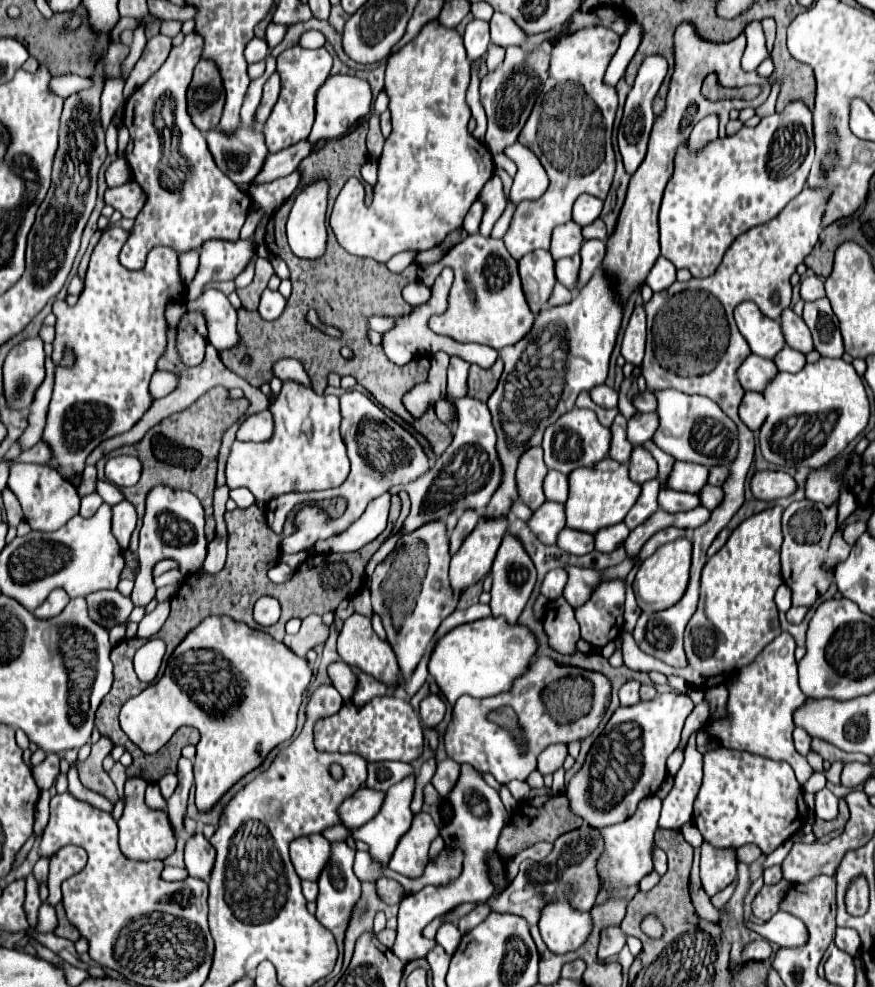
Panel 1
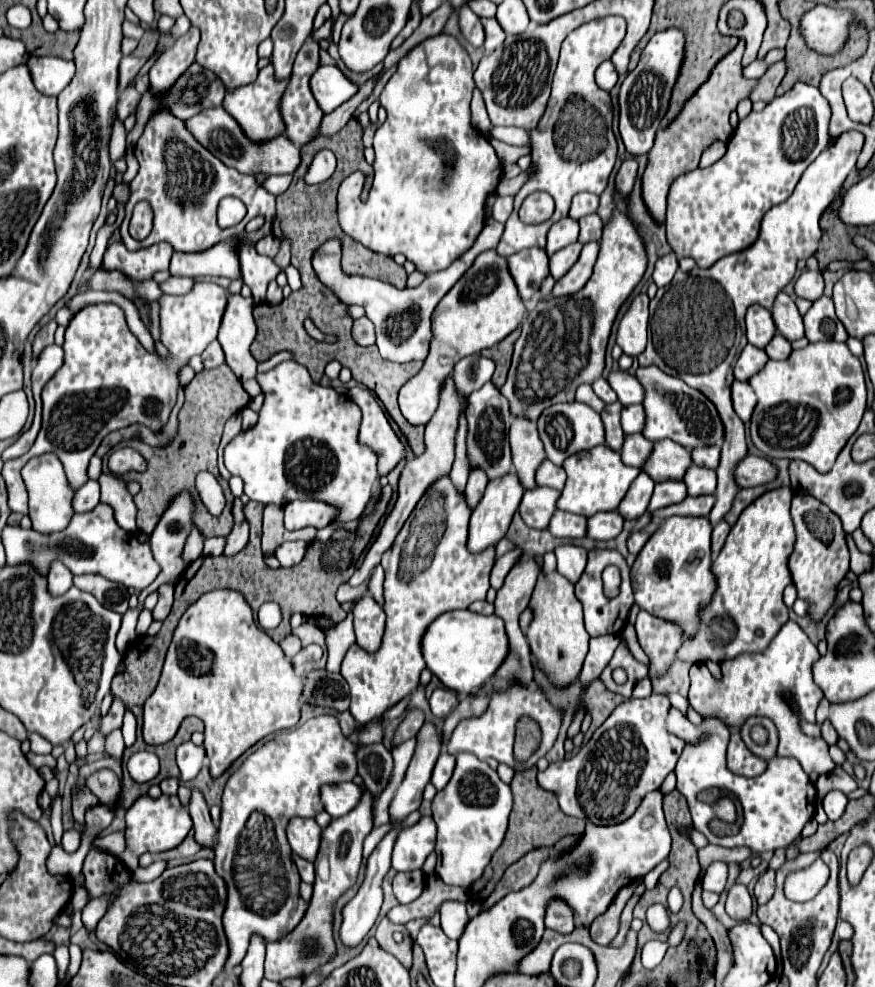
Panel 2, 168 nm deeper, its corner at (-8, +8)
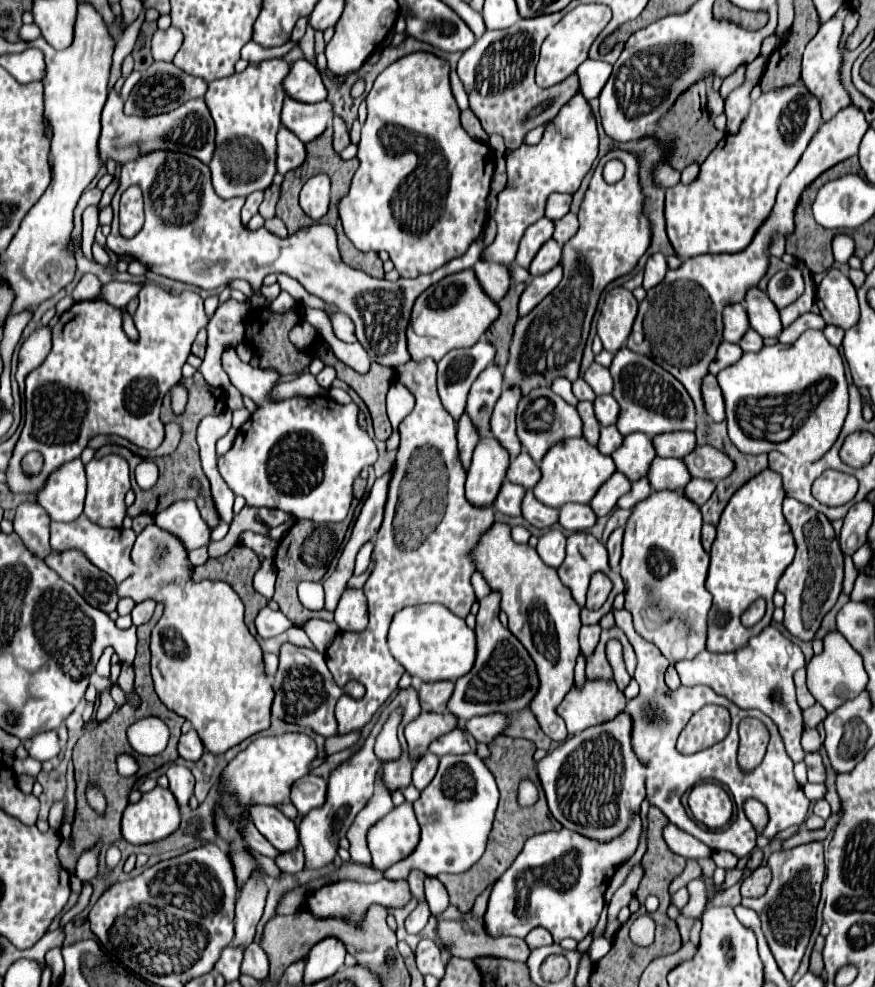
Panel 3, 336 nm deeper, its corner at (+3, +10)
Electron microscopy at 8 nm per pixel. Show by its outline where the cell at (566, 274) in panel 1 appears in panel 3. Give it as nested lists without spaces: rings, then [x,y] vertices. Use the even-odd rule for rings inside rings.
[[[548,240],[542,244],[542,248],[538,250],[538,254],[534,256],[532,264],[530,264],[530,274],[532,276],[540,276],[548,270],[552,270],[558,262],[560,262],[560,244],[556,240]]]

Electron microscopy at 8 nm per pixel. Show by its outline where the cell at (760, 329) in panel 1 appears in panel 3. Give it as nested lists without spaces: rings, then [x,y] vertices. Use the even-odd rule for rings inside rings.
[[[730,304],[722,310],[722,322],[724,322],[724,340],[726,342],[738,342],[740,336],[748,330],[748,314],[744,312],[742,304]]]

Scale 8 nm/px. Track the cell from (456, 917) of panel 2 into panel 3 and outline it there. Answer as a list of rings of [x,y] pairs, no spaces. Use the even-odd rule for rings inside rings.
[[[426,878],[426,900],[430,904],[430,910],[432,914],[440,914],[450,902],[448,902],[448,894],[446,894],[446,888],[444,884],[438,880],[438,878]]]

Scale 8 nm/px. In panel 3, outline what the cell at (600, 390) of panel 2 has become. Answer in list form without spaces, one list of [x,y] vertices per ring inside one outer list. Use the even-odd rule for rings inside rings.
[[[578,378],[578,380],[574,380],[572,382],[572,392],[574,392],[574,396],[578,398],[578,400],[594,400],[596,398],[596,394],[592,392],[592,388],[582,380],[582,378]]]

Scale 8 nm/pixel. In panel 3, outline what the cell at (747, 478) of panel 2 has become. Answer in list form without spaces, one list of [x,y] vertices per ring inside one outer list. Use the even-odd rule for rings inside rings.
[[[708,444],[696,446],[690,454],[682,458],[682,462],[686,464],[692,478],[706,478],[712,482],[726,478],[734,468],[732,460],[726,454]]]

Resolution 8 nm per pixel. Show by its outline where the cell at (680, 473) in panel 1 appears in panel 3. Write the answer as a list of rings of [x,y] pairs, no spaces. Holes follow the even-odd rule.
[[[632,432],[624,436],[622,444],[614,450],[612,460],[616,470],[622,472],[628,480],[640,480],[648,472],[648,464],[654,460],[652,440],[642,432]]]

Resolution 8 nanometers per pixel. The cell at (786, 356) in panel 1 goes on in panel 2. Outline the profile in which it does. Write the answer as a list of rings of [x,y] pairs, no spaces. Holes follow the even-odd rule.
[[[775,334],[775,338],[767,344],[765,352],[769,354],[771,360],[785,360],[791,356],[793,348],[791,348],[791,342],[787,338],[783,338],[781,334]]]

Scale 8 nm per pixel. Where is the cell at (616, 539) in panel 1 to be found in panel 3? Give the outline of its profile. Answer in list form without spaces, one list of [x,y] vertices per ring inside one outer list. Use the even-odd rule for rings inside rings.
[[[564,504],[560,506],[560,514],[558,514],[558,524],[570,532],[584,532],[588,530],[592,524],[596,522],[596,514],[592,512],[592,508],[588,508],[588,504]]]

